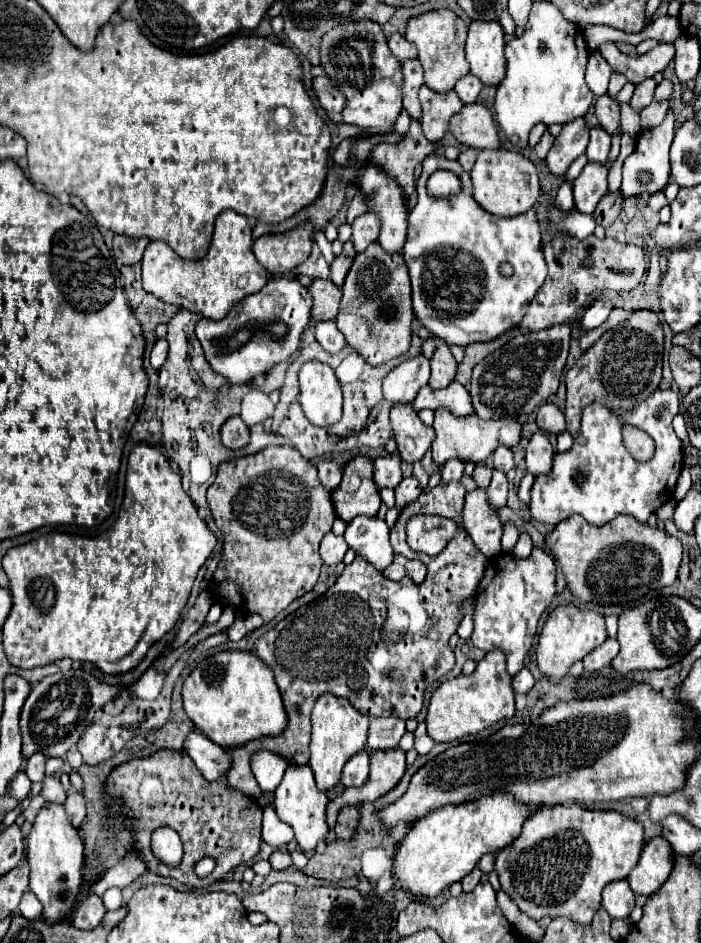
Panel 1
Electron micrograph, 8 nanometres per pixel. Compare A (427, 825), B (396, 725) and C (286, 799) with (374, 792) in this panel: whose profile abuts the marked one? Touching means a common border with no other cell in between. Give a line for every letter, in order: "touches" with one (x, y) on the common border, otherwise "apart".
A: apart
B: touches (383, 750)
C: touches (325, 817)

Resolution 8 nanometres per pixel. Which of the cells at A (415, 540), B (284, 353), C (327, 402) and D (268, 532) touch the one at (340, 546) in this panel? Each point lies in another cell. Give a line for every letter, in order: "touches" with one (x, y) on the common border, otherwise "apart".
A: apart
B: apart
C: apart
D: touches (319, 546)

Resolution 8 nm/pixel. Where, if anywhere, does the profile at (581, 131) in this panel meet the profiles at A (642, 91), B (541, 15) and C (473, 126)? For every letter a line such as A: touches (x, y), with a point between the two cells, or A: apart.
A: apart
B: touches (572, 119)
C: apart

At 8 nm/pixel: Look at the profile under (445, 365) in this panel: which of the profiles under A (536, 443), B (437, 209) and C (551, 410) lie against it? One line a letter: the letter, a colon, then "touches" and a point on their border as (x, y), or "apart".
A: apart
B: touches (444, 343)
C: apart

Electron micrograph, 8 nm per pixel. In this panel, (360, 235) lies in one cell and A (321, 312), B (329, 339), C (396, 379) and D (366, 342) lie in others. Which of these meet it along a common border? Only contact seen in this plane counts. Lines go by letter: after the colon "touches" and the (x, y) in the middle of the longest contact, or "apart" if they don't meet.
A: apart
B: apart
C: apart
D: touches (367, 248)

